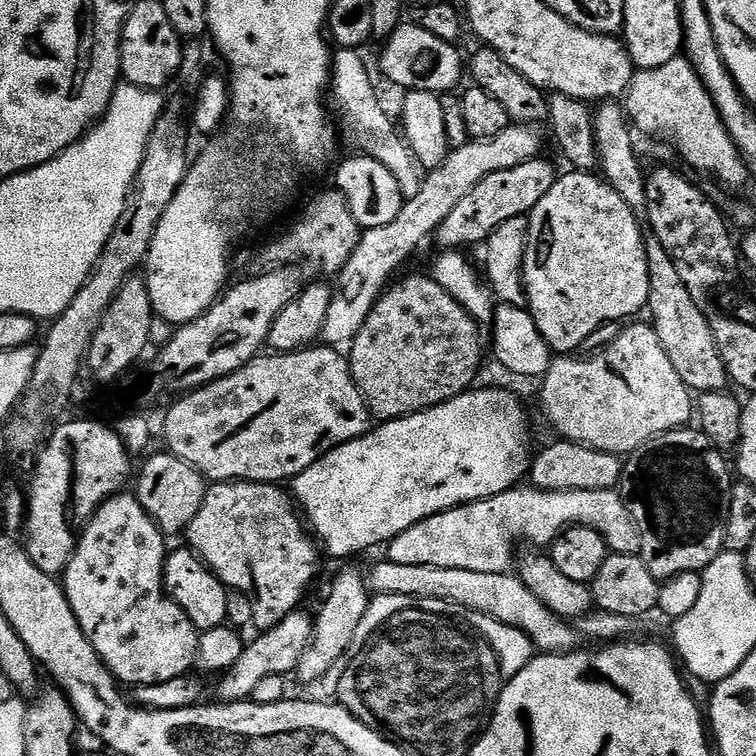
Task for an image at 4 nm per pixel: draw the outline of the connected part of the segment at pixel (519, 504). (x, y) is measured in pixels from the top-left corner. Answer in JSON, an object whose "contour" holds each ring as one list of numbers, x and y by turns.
{"contour":[[517,486,506,490,502,494,498,494,492,500,475,500,469,504,463,504,457,508,446,510,442,514,434,514,430,518,426,518,422,522,418,522,414,526,410,526,410,530,406,530,400,536,395,536,391,544,387,545,386,554,387,559,394,563,402,563,403,565,411,566,432,566,432,567,454,567,461,570,478,570,481,577,487,578,490,574,498,574,499,572,508,572,513,567,514,556,512,560,512,551,516,548,516,543,519,540,525,540,528,544,544,544,544,546,551,545,552,541,560,535,566,528,579,526,582,528,593,528,598,534,602,534,602,538,608,543,609,549,612,552,621,552,622,554,630,554,631,556,639,556,640,554,640,532,636,528,636,523,632,520,630,510,626,506,626,502,620,497,619,491,616,490,566,490,565,492,547,492,541,488,533,488,531,486]]}

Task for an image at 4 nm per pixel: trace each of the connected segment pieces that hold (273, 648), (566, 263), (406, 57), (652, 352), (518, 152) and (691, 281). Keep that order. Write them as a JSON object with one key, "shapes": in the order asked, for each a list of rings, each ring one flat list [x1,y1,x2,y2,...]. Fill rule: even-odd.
{"shapes":[[[297,610,290,613,278,626,270,630,260,632,257,640,249,639,242,650,242,658,234,662,234,666,229,672,223,673,219,677,220,685,216,692,221,701,225,704,237,704,239,700,247,700,251,697,254,686,262,682,262,678,271,676,287,677,295,673,296,667,300,665,302,654,312,646,312,635,316,625,313,613,305,610]],[[568,170,568,173,561,175,557,179,556,185,550,190,550,194,546,194,546,198,542,198,542,202,538,202,538,206,534,206,528,216,528,241,526,242,526,254,524,255,524,289,528,295,527,309,531,312,534,322,538,326,538,330,542,330,542,338,546,338,546,342,550,347,552,347,553,353,556,354,572,354,579,344,584,344,596,331,599,330,600,324,604,324,607,320,624,320,627,321,629,318,627,316,632,316,635,312,644,312,647,302,648,295,650,294,650,274,648,273,648,263,646,262,646,250,644,249,644,241,646,239,645,233,640,233,640,224,638,221,637,213,630,210,630,206,626,206,626,202,622,202,622,198,618,198,618,194,608,185,599,175,593,174,591,172,578,172,575,170]],[[401,22,394,30,394,34,388,37,384,48,380,52,380,68,384,71,384,76,392,84,397,84,398,87,404,88,408,92,434,92,437,94,448,94,453,91,452,88,460,80,460,75,463,77,466,72,466,64,460,60,460,52,455,43,443,40,436,37,428,30,422,29,416,24,409,22]],[[629,323,625,332,613,338,597,356,589,360,572,360,576,358,556,358,542,377,540,388,540,404,548,415,548,420,557,428,559,435,565,440,573,440,576,444,585,444,603,452,631,454,641,448,647,440,660,436,663,432,672,432,675,428,683,428,694,416,694,396,678,378,670,358,666,358,666,350,662,350,662,342,658,342,658,334,651,323]],[[512,122,506,130,502,130,502,134,494,134,494,138,469,139,466,146,451,149,442,166,431,169,421,179,418,194,405,200,398,218,394,218,390,226,365,228,361,231,354,254,350,254,348,265,338,273,338,279,334,284,330,311,326,313,326,326,322,337,325,345,351,345,358,330,362,330,362,322,366,322,370,310,397,275,395,272,419,250,420,243,427,236,429,239,436,228,442,226,442,222,446,222,450,210,454,210,454,206,458,206,458,202,462,202,462,198,466,198,466,194,470,194,470,190,474,190,474,186,478,186,478,182,486,178,486,174,498,174,498,170,522,166,522,162,530,162,541,155,540,136,536,131,533,125]],[[656,168,647,173,646,202,651,235,656,236,658,242,662,242,662,250,670,254,670,262,674,262,682,282,686,282,690,298,694,298,700,308,707,309,717,290,735,285,732,283,739,278,742,267,742,256,737,241,732,241,728,233,730,224,725,213,716,209,715,202,708,200,702,189,695,188,672,168]]]}

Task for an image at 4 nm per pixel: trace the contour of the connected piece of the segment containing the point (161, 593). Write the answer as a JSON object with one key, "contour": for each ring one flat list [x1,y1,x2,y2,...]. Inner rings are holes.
{"contour":[[117,494,88,519,62,577,78,626,124,686,170,682,196,663,196,627,164,590,164,544,166,538,135,495]]}

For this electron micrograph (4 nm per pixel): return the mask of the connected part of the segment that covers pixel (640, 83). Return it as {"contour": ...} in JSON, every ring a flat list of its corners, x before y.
{"contour":[[683,55,675,56,666,62,666,66,633,71,622,103,631,127,637,133,645,132,673,144,677,154,694,171,713,176,724,188,749,187,746,162,742,162,730,134,726,134,726,126,722,126,722,118,718,118,702,80]]}

